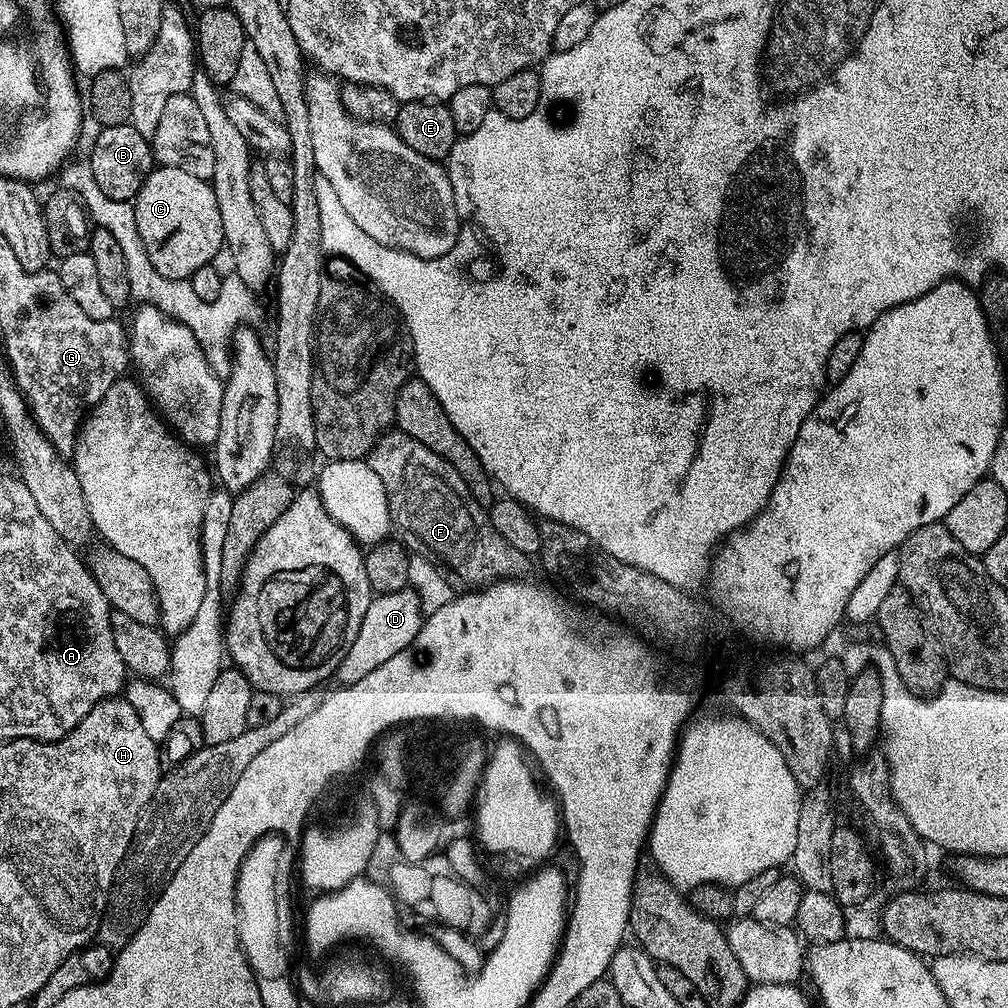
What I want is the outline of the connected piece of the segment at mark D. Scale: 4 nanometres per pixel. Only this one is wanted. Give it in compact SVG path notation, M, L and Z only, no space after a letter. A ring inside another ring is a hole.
M410 587L403 588L402 591L394 591L393 594L378 594L373 597L359 626L358 635L350 646L350 652L339 664L337 681L344 686L361 681L370 674L370 671L382 666L387 659L394 658L399 650L404 650L417 637L423 621L424 611L420 598Z

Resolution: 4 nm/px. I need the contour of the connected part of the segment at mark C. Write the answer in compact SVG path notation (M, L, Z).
M153 167L151 174L142 182L142 190L138 190L134 201L136 209L136 225L142 238L142 246L146 246L146 258L150 258L150 266L162 274L162 278L171 280L189 280L202 266L213 263L220 248L225 247L222 230L222 214L218 214L218 198L214 198L211 183L203 176L186 174L186 170Z

